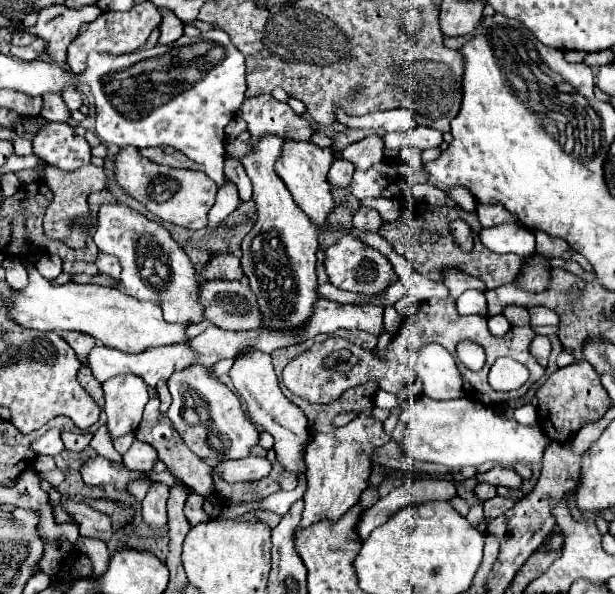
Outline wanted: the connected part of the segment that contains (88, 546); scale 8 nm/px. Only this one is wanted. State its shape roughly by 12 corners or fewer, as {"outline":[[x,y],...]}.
{"outline":[[80,537],[76,549],[92,561],[93,573],[106,572],[110,555],[105,542]]}

